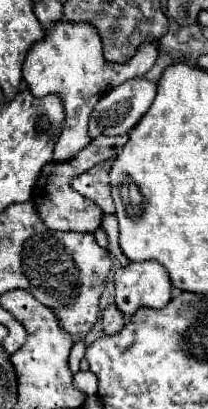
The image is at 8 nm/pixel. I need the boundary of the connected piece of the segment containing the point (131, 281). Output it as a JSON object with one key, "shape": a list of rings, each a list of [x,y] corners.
{"shape":[[[153,260],[131,262],[115,272],[115,304],[129,316],[139,306],[165,308],[171,300],[167,270]]]}

